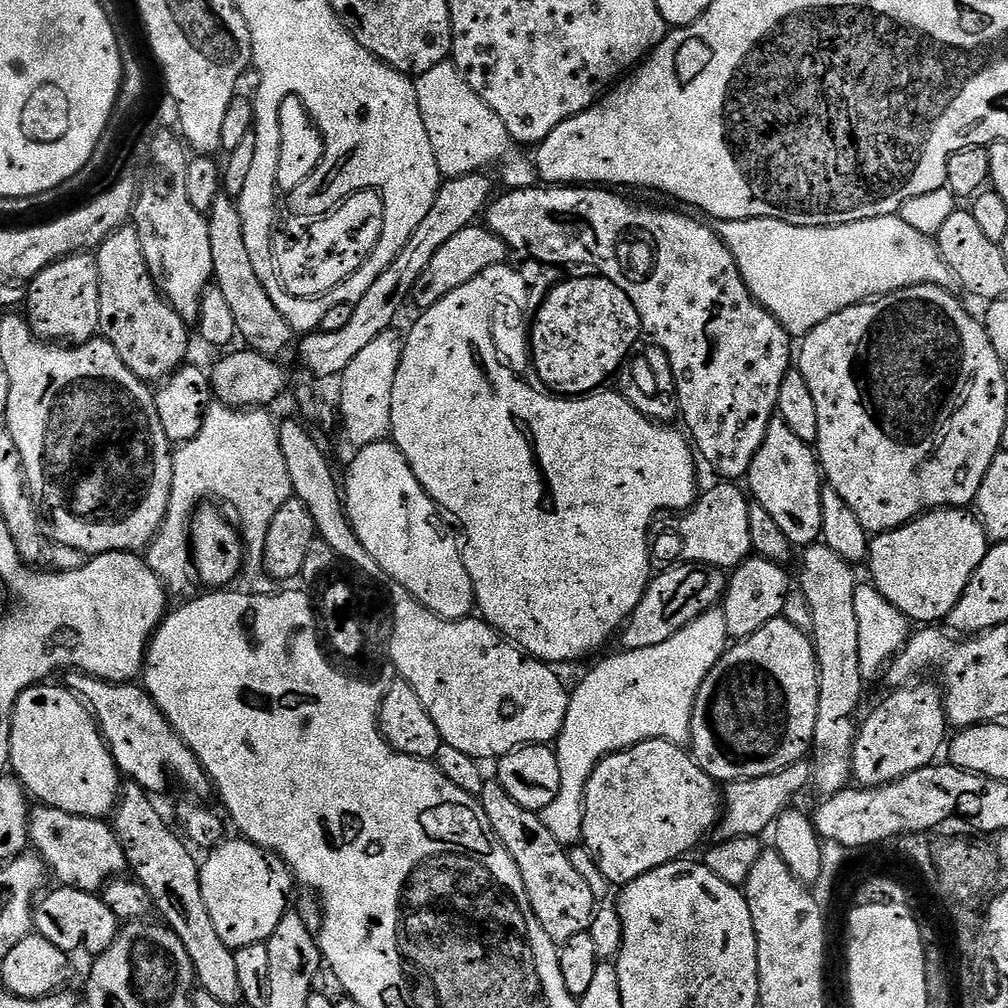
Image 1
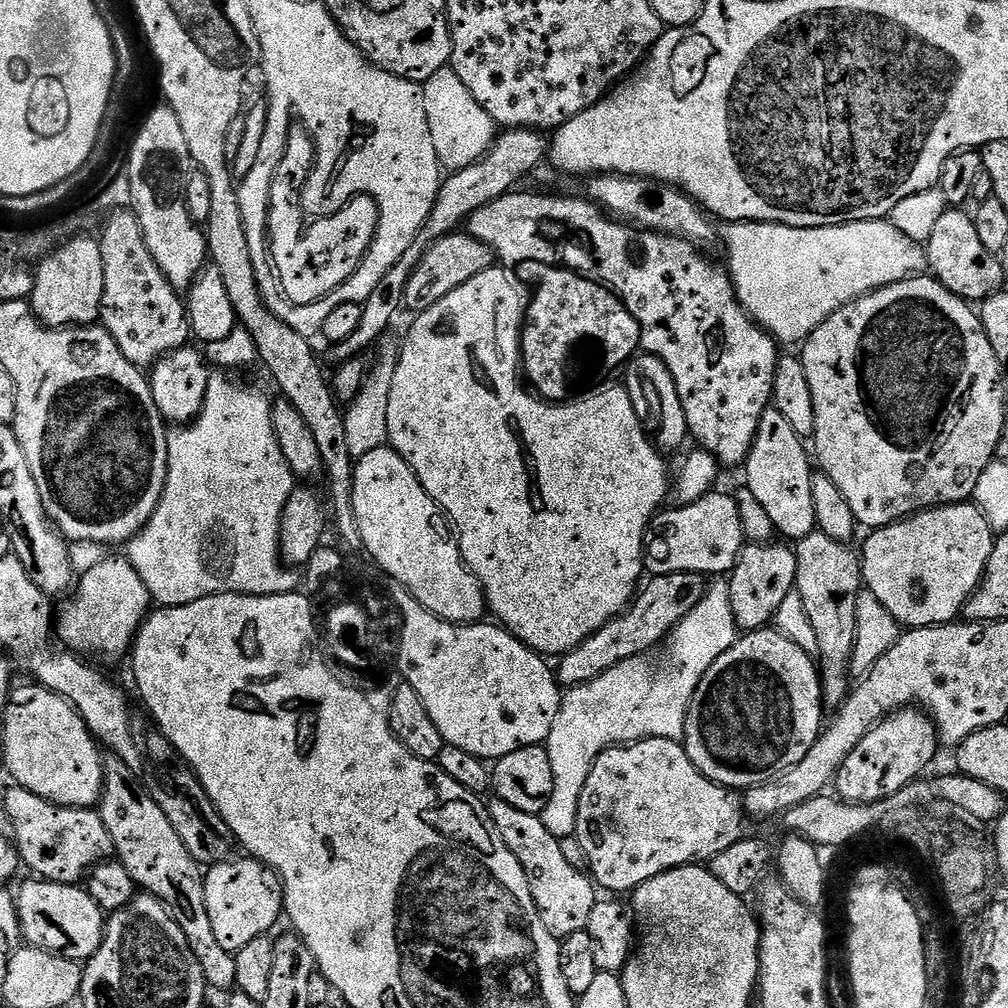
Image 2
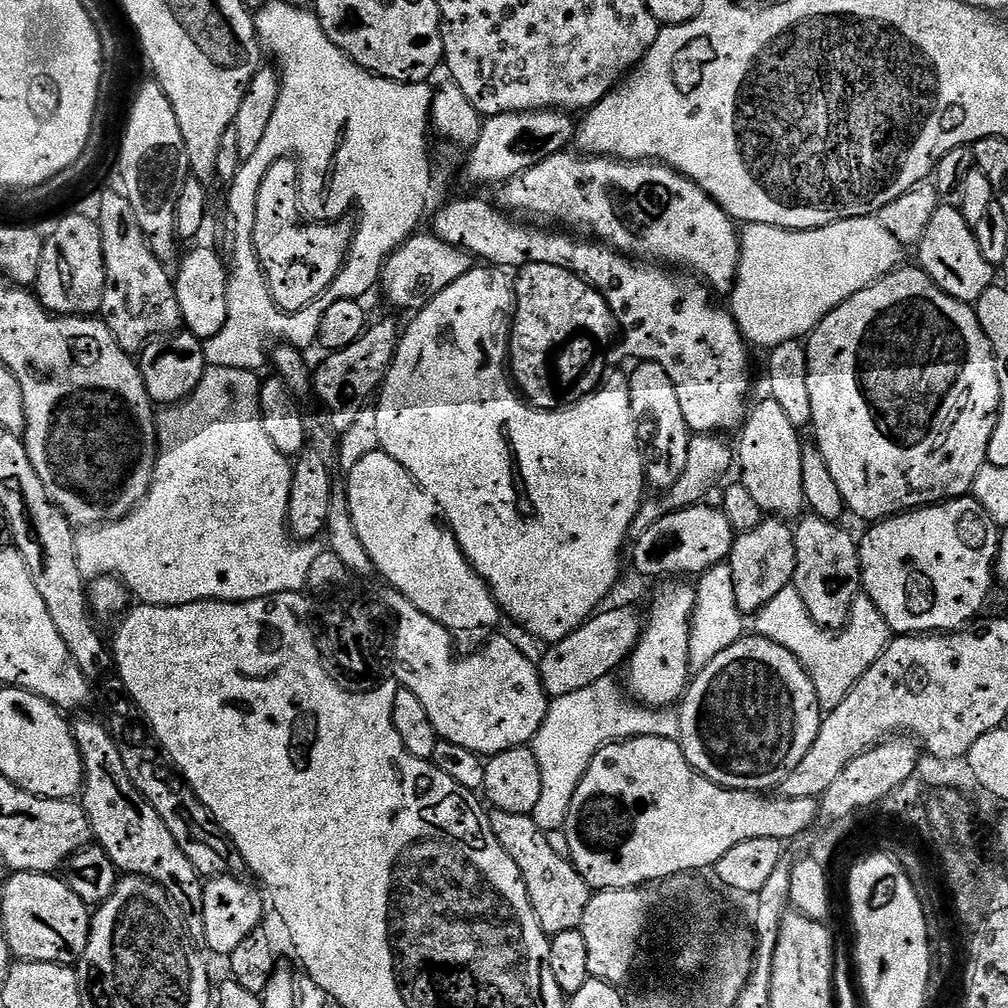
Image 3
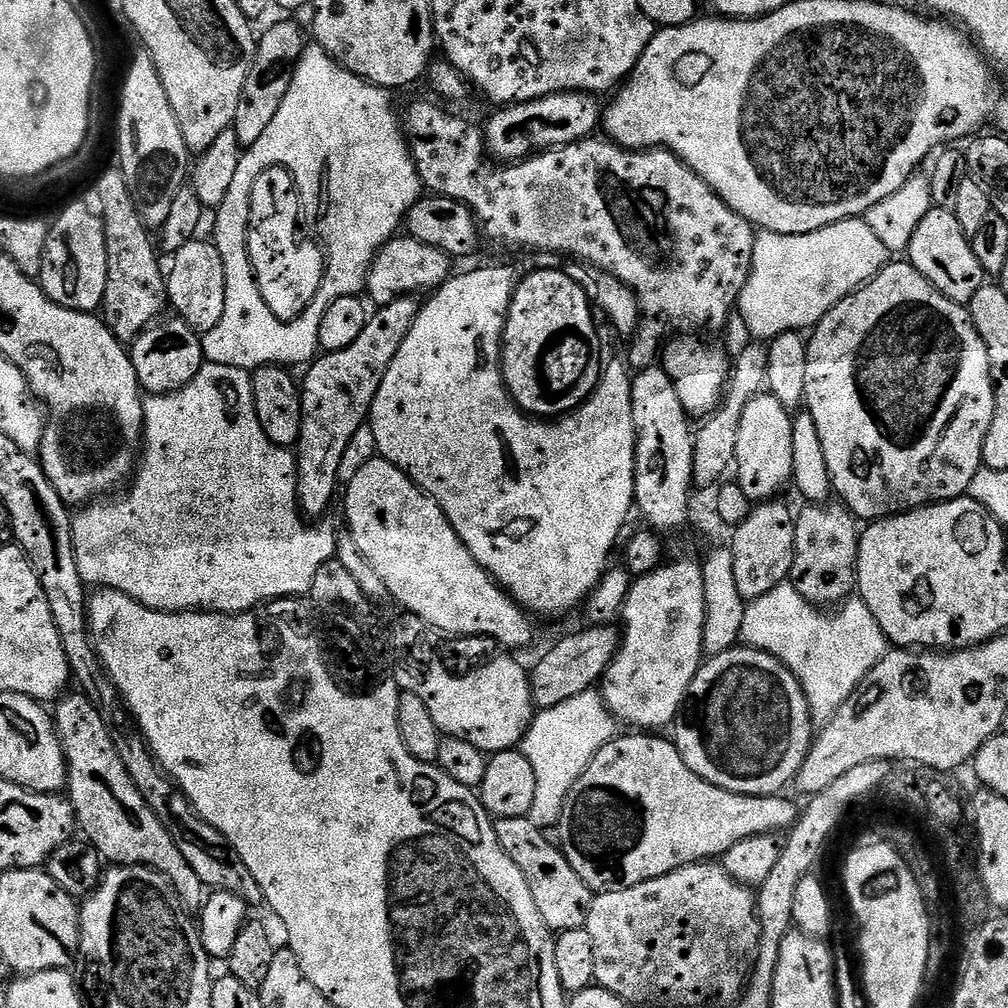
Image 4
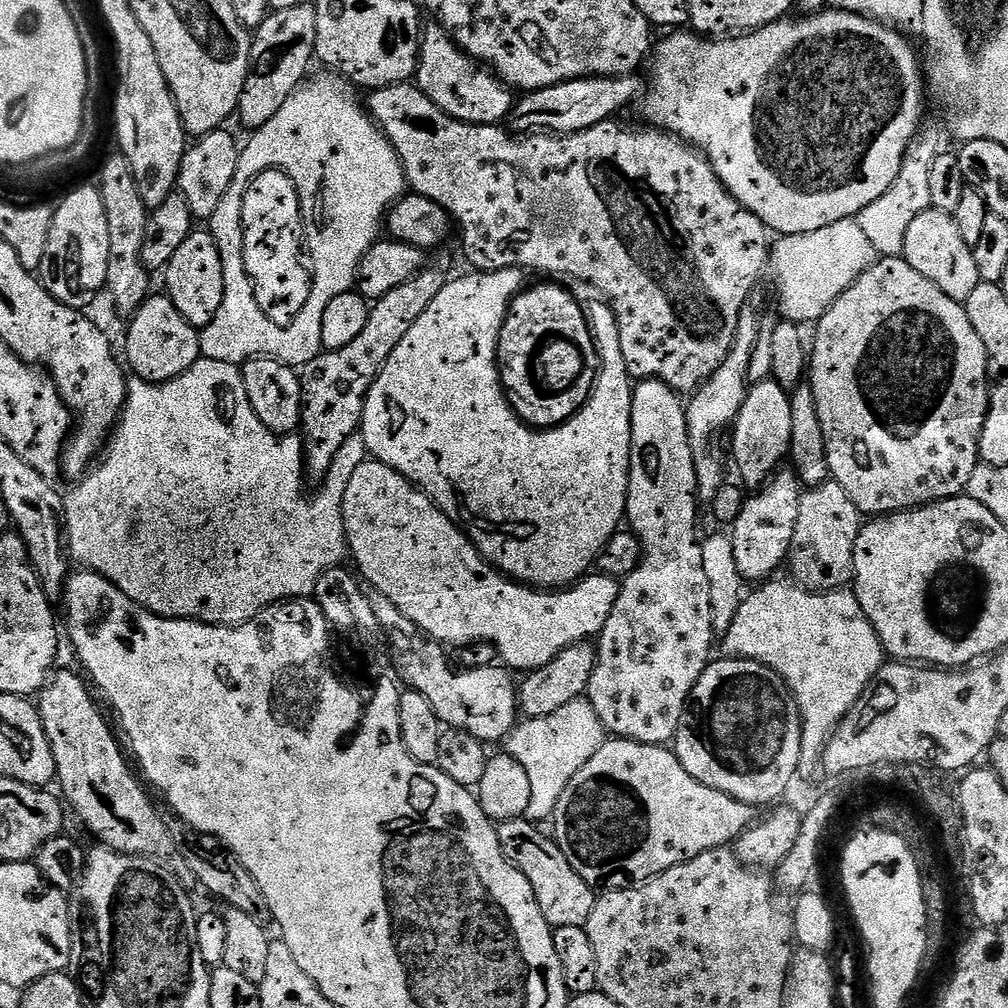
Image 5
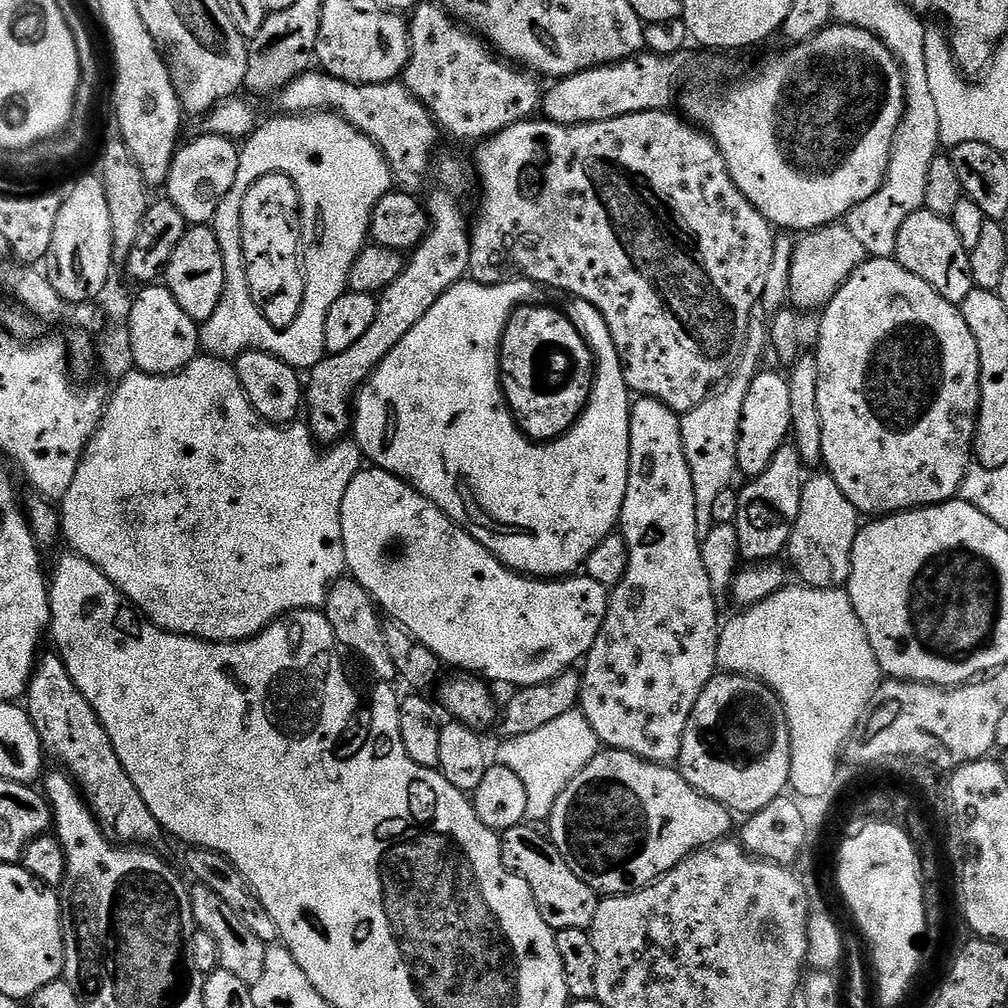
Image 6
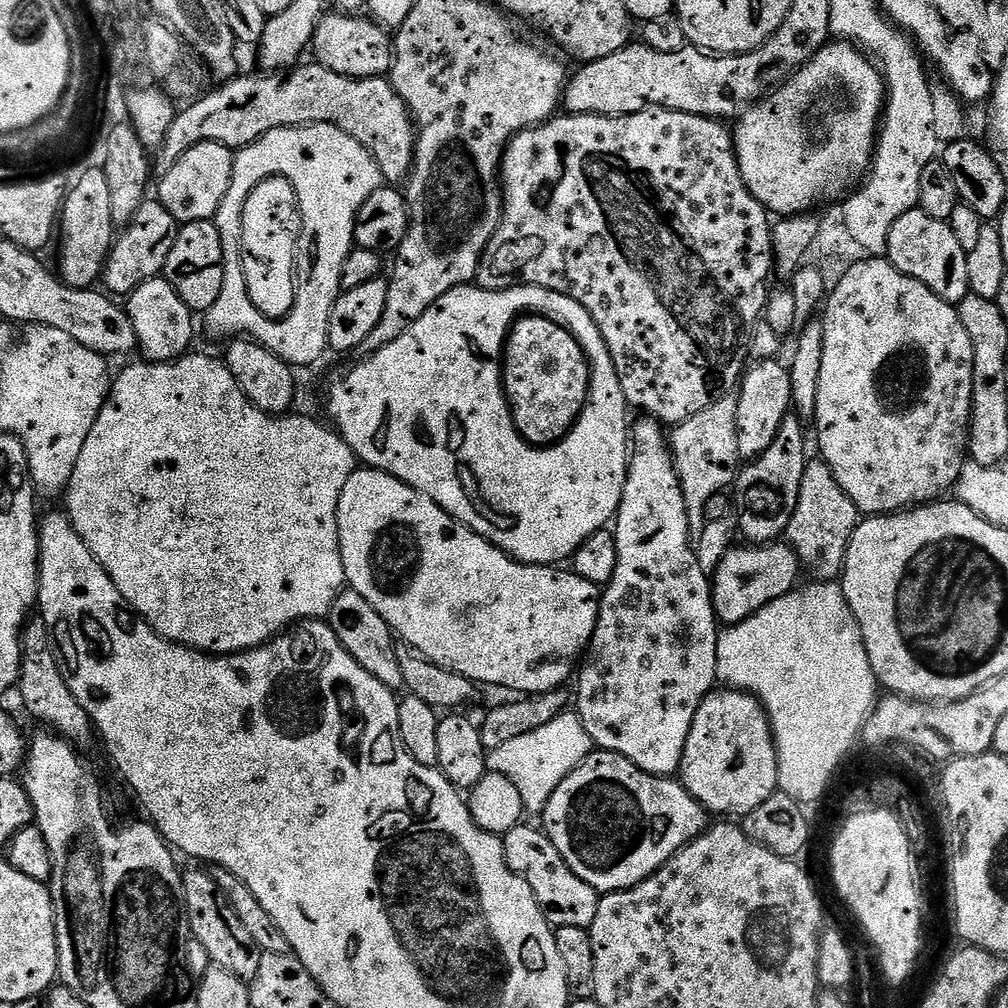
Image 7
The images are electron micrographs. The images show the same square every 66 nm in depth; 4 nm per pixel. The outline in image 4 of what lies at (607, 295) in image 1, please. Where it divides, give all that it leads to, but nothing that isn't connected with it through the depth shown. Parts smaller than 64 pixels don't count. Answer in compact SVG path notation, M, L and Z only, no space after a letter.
M542 268L519 279L512 293L501 340L504 385L520 410L534 418L556 418L575 411L599 384L600 336L591 297L565 269Z

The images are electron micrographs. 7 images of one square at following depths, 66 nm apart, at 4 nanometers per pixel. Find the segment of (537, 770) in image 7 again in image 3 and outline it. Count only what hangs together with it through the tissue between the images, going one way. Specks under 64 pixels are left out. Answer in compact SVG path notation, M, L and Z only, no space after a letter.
M607 676L586 690L574 690L574 694L557 696L549 703L548 713L531 742L534 758L538 758L538 770L542 770L542 798L532 811L532 821L549 834L563 829L574 790L586 774L594 754L607 744L618 740L632 740L636 736L657 736L677 739L680 734L680 717L672 710L646 708L631 699L616 678Z

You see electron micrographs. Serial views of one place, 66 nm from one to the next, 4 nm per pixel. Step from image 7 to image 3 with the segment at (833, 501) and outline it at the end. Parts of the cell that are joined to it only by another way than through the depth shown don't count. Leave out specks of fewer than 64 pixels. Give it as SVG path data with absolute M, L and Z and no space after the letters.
M808 514L795 525L796 569L792 584L802 598L810 618L825 630L845 628L852 613L852 604L861 595L860 565L862 557L857 537L851 536L839 523Z

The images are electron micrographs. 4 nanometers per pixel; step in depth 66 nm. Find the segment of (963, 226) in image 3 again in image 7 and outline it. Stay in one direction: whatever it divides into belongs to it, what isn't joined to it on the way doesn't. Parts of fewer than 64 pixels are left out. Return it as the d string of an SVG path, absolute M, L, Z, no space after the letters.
M917 206L894 222L890 229L886 259L902 274L922 282L931 292L938 294L938 298L959 306L970 294L966 278L968 248L956 237L952 226L947 220L930 218L930 214Z

